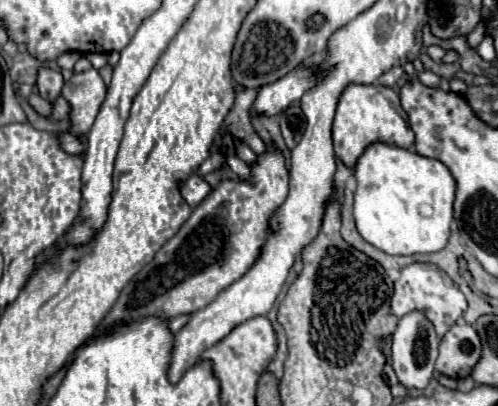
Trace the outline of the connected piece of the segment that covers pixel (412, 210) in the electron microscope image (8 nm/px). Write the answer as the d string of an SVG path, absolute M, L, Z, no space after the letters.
M370 144L366 152L358 158L354 174L358 178L358 188L354 192L354 220L360 236L386 254L412 256L438 252L448 244L450 224L452 224L452 204L456 194L456 182L450 170L432 158L424 158L416 152L388 146L388 144Z

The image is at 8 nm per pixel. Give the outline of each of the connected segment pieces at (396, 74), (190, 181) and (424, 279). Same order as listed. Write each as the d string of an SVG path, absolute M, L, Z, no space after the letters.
M392 68L392 70L384 72L384 74L378 78L378 84L382 84L382 86L394 86L402 74L404 74L402 68Z
M192 174L192 176L188 176L186 180L180 182L180 192L182 192L182 198L194 208L208 196L210 186L204 182L202 176Z
M414 262L400 270L400 278L394 282L394 294L390 298L390 310L398 318L410 312L426 312L426 318L434 324L438 338L446 336L446 332L462 318L466 308L468 302L464 294L454 286L450 276L446 276L446 272L442 272L442 268L438 268L436 264L424 262Z

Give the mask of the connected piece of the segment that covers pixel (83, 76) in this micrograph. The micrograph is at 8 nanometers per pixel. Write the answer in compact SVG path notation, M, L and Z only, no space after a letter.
M96 68L74 74L64 84L64 98L72 106L72 134L86 136L106 100L106 84Z

